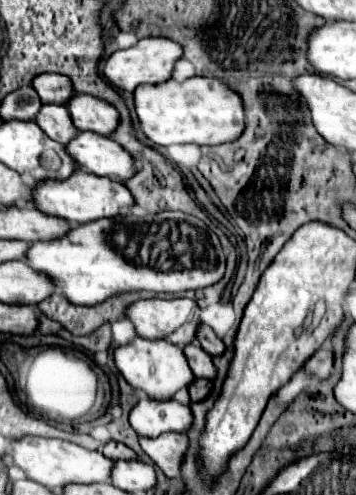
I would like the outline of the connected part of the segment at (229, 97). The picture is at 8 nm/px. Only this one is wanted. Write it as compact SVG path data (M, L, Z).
M190 77L182 83L170 79L158 85L140 85L134 91L134 101L142 131L154 145L218 145L236 141L242 129L246 129L242 97L216 77Z

